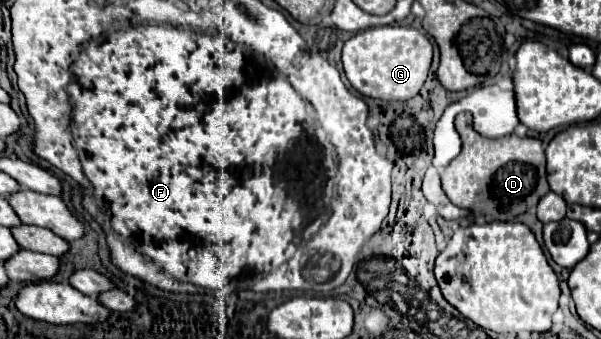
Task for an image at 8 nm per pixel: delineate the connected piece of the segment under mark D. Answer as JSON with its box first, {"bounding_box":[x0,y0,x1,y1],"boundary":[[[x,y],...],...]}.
{"bounding_box":[442,113,550,241],"boundary":[[[470,113],[456,117],[456,131],[462,137],[462,151],[442,173],[442,189],[450,201],[492,221],[520,221],[542,241],[542,223],[536,219],[536,205],[550,191],[542,141],[518,137],[516,133],[502,139],[486,139],[472,129]]]}

